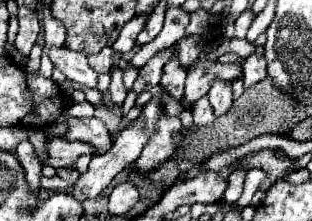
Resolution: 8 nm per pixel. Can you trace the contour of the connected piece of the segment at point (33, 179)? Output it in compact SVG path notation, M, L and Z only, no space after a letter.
M29 140L22 141L16 148L18 159L25 170L26 180L30 186L30 192L34 194L35 190L40 187L42 177L42 165L38 159L35 149Z

